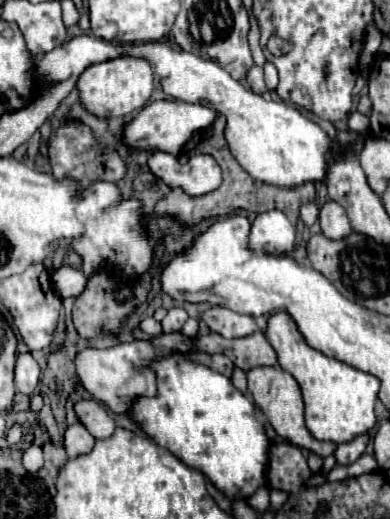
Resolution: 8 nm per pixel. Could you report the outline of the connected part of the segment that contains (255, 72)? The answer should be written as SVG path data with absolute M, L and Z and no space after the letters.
M252 66L246 74L246 82L248 86L256 92L256 94L264 94L266 92L266 84L264 84L264 72L260 66Z

